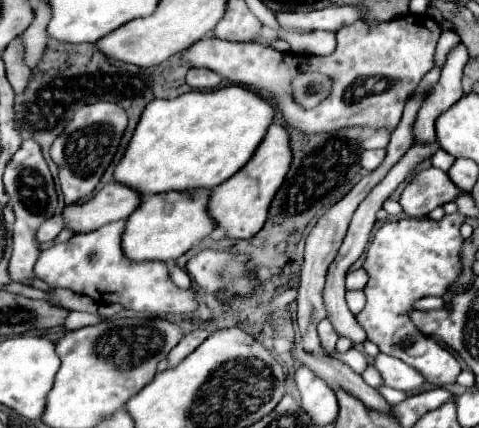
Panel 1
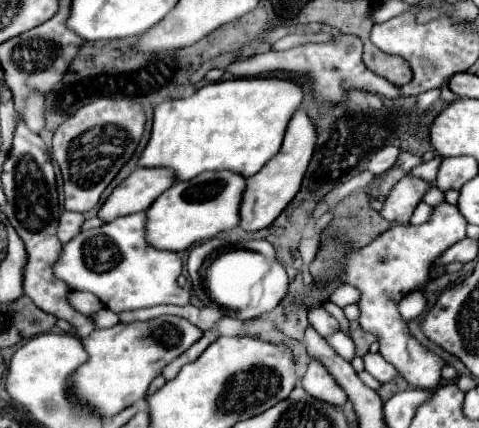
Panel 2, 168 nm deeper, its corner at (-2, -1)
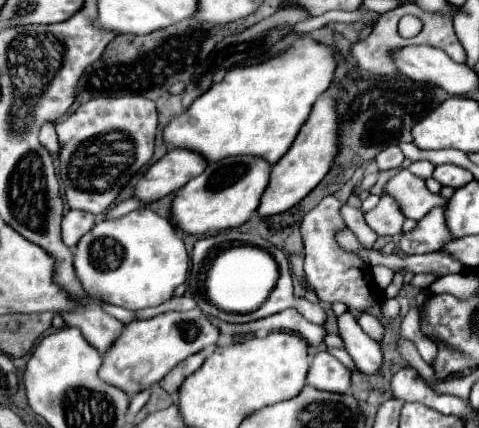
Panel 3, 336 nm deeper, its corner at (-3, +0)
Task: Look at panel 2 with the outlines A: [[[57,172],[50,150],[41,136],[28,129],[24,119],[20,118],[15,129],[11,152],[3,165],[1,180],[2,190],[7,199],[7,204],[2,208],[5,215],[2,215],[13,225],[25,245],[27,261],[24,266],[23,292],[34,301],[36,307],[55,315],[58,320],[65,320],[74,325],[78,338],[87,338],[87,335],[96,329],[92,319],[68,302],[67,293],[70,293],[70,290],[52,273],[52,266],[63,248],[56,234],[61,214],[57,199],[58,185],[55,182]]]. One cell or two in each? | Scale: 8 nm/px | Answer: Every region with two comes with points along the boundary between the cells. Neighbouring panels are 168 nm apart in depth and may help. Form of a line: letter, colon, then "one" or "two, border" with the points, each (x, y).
A: one

